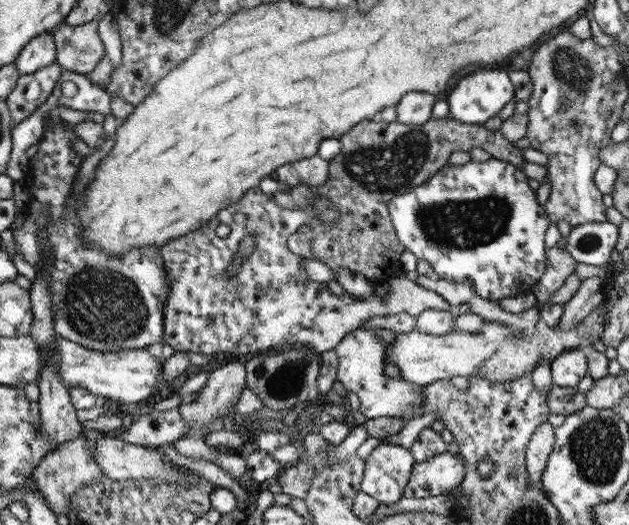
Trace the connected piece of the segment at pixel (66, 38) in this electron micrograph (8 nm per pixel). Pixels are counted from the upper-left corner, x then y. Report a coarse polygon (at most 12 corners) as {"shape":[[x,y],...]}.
{"shape":[[99,21],[53,31],[62,71],[90,74],[106,55]]}

